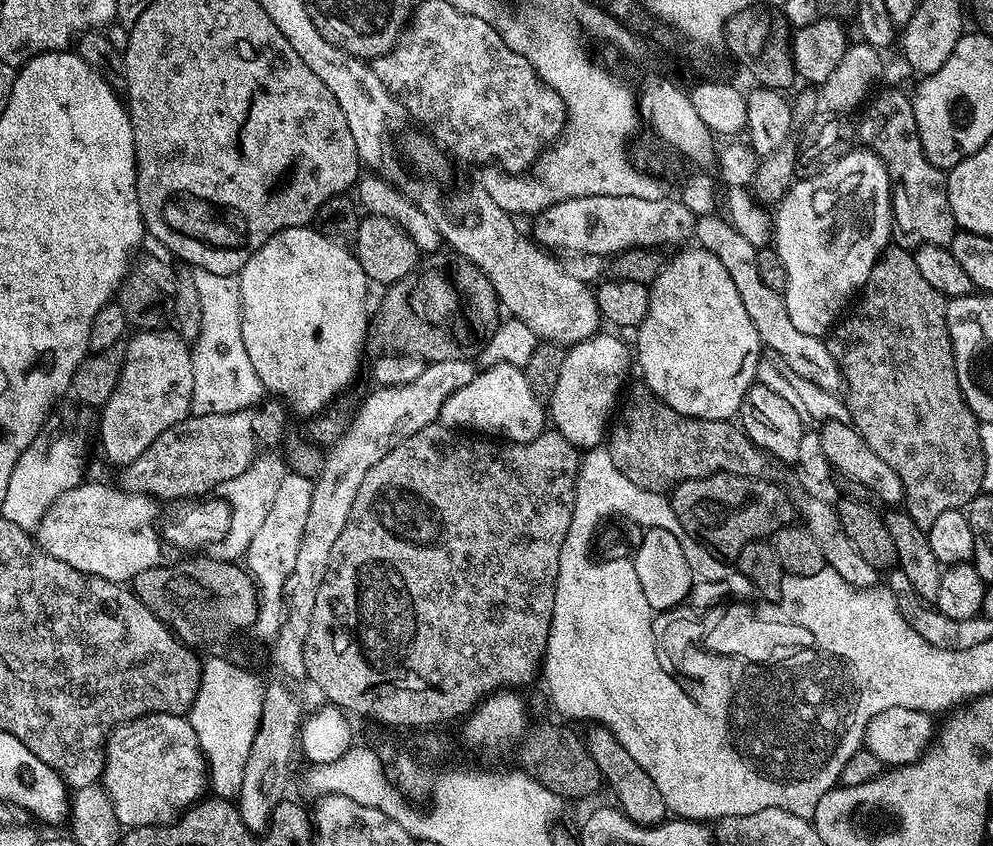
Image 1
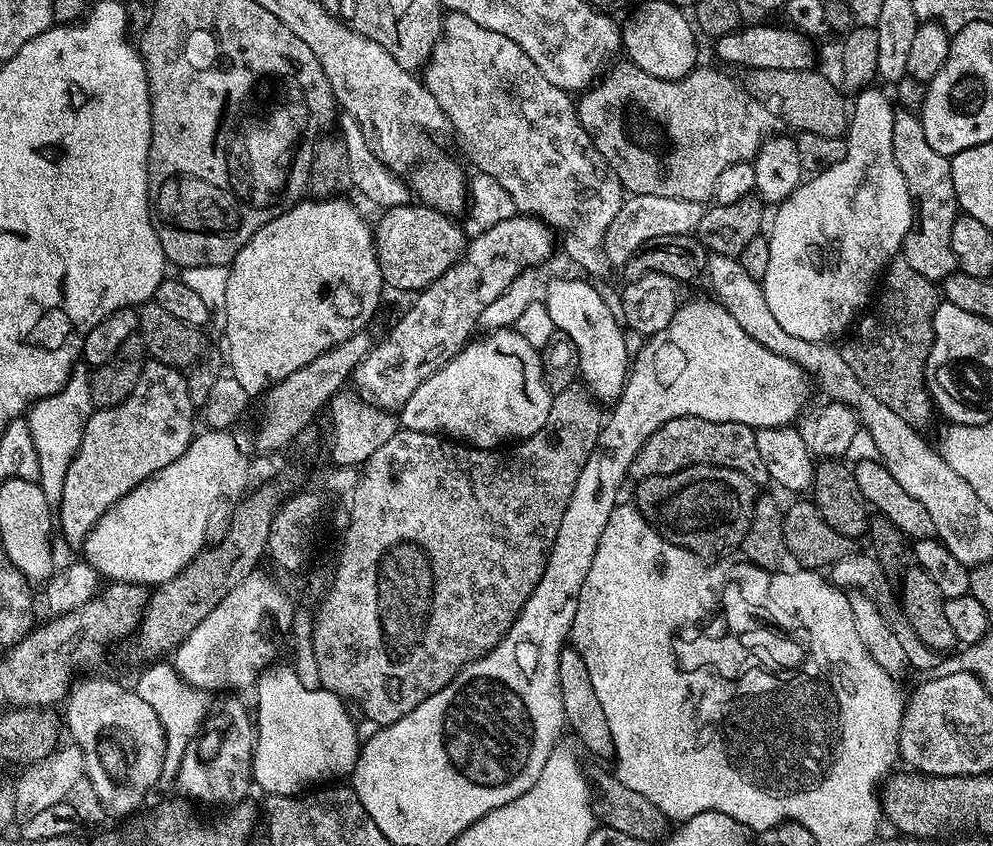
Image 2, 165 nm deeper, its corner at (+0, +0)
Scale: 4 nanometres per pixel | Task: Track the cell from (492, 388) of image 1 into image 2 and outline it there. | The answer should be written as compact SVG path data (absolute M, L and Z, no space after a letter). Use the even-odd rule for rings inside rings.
M500 328L473 339L446 366L442 366L399 409L401 425L415 432L443 434L456 442L463 442L474 448L499 449L509 442L519 442L528 436L538 434L548 421L553 393L548 391L542 378L542 362L539 351L512 328Z

